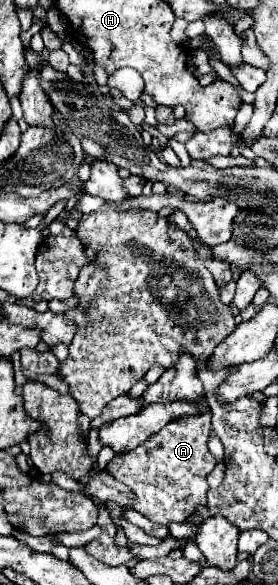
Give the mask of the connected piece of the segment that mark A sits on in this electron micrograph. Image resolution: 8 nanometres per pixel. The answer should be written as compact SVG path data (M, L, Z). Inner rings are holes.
M211 413L171 421L133 451L127 451L125 455L115 455L115 459L107 465L107 471L135 491L135 511L159 525L169 525L173 519L181 523L199 505L207 503L207 473L217 463L207 449L209 431Z

